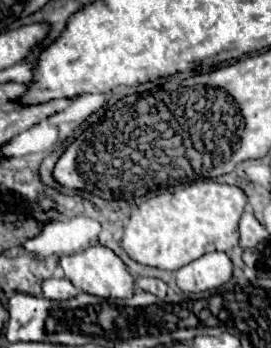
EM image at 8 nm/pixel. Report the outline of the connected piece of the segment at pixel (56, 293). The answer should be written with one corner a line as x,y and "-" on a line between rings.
49,278
43,282
43,296
49,300
69,300
77,296
77,288
67,278

